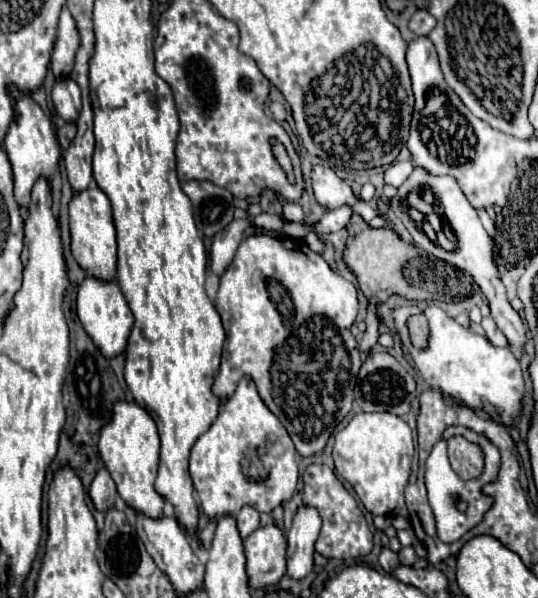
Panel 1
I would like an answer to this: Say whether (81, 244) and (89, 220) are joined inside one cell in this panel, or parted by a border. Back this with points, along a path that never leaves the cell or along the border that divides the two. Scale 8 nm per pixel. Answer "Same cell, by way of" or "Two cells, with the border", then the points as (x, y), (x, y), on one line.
Same cell, by way of (81, 225)

